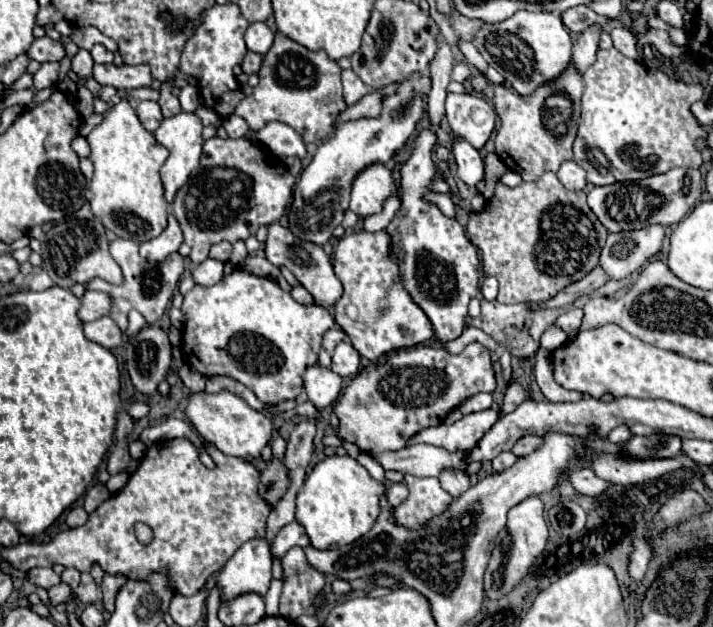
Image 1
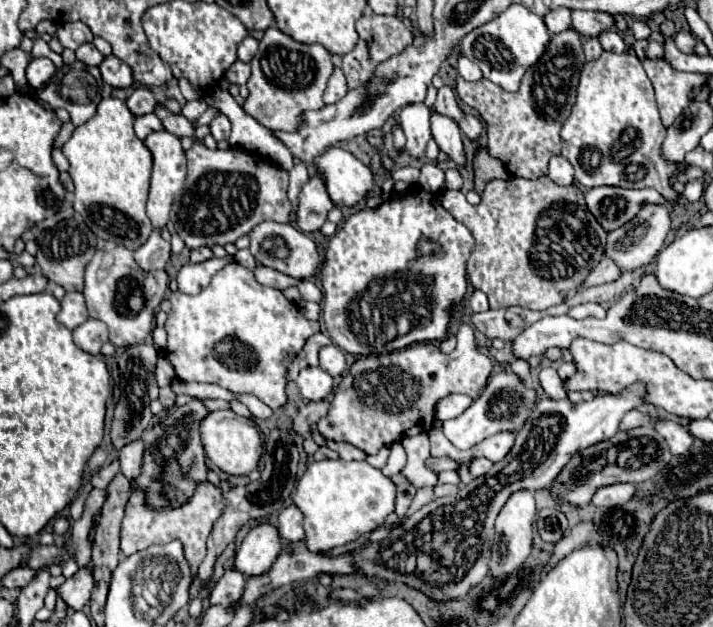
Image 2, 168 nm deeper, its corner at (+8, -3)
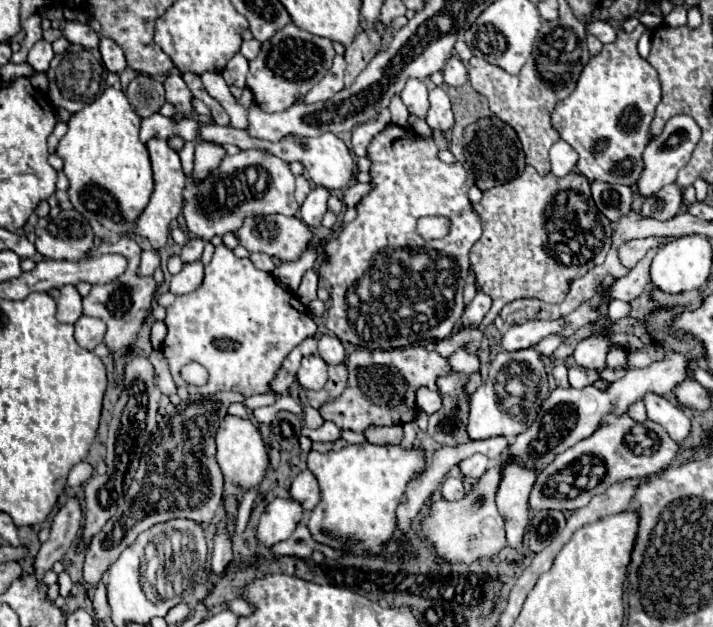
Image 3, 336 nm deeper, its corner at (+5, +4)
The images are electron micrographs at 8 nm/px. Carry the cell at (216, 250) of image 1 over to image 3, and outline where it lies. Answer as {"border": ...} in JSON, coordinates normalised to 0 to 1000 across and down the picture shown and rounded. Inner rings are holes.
{"border":[[[269,380],[269,383],[255,396],[252,411],[255,411],[255,418],[275,418],[275,415],[281,415],[283,399],[286,399],[286,383]]]}

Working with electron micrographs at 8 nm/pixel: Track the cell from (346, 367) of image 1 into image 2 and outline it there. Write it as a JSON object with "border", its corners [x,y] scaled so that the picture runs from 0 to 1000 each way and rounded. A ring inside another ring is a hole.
{"border":[[[459,550],[447,560],[447,585],[464,601],[475,601],[484,592],[484,566],[473,550]]]}

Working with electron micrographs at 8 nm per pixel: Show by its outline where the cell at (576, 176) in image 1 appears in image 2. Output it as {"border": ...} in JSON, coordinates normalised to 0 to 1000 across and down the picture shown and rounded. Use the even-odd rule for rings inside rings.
{"border":[[[778,247],[770,257],[770,285],[778,289],[781,295],[801,295],[804,292],[804,266],[801,266],[801,260],[792,250]]]}

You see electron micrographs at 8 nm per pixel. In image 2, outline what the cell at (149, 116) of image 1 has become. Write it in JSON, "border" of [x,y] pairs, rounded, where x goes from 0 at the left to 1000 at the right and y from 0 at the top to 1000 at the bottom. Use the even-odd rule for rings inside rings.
{"border":[[[217,180],[192,187],[192,193],[189,193],[189,212],[192,212],[192,219],[195,219],[198,225],[203,225],[203,219],[206,219],[209,212],[215,212],[215,209],[229,209],[229,206],[231,206],[231,203],[226,203],[226,193],[220,190]]]}

